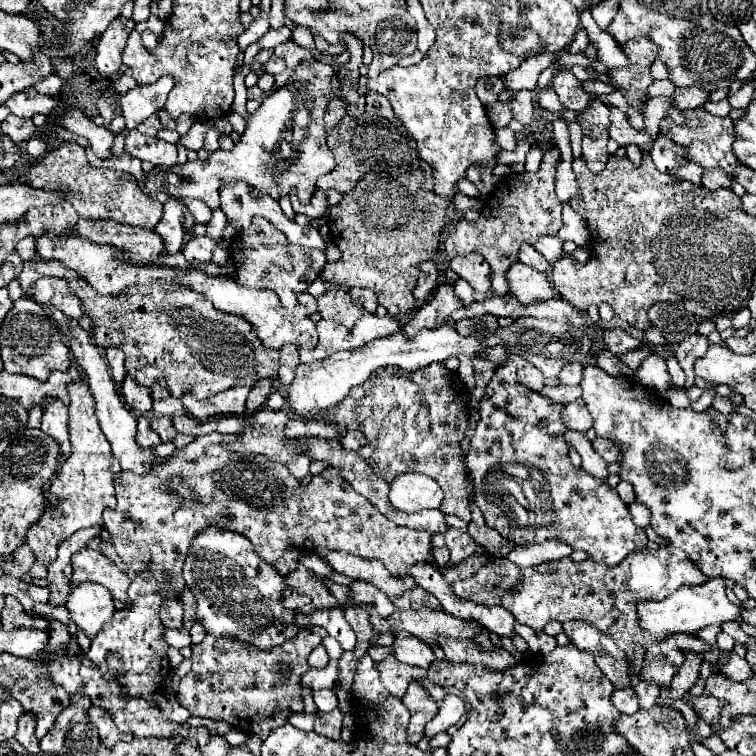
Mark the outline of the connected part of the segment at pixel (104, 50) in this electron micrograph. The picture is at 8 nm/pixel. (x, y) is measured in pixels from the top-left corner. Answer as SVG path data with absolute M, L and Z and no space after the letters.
M117 17L117 19L113 19L113 23L109 23L109 27L105 29L105 33L99 39L97 57L95 57L95 65L97 65L97 71L101 77L113 77L115 73L119 73L121 51L133 29L135 29L133 19Z

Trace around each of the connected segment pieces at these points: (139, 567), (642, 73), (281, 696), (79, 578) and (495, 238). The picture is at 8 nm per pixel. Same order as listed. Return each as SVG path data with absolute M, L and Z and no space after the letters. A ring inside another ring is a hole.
M217 431L195 437L187 447L177 449L169 459L153 461L151 471L145 475L137 475L133 471L119 471L115 473L115 499L117 507L107 507L103 511L103 525L111 533L111 543L117 549L123 563L135 571L137 575L151 569L157 583L165 595L179 595L185 587L183 579L183 561L187 557L187 549L193 537L203 531L205 527L221 527L227 531L235 531L245 535L253 545L261 559L275 565L279 555L285 555L289 547L297 547L301 551L315 553L325 557L331 551L343 551L357 555L361 559L377 559L381 561L387 571L399 579L409 577L411 567L415 563L423 563L431 555L431 533L415 531L409 527L401 527L381 515L363 495L355 493L349 483L339 475L337 467L325 469L321 475L313 477L307 487L303 487L283 463L275 463L267 455L243 455L239 451L229 451L225 445L233 443L237 435L221 435ZM179 475L183 483L193 489L193 495L181 495L173 491L171 479Z
M635 39L623 51L629 57L629 67L613 69L609 71L609 77L623 89L627 103L643 111L643 103L649 99L645 89L653 83L649 75L649 65L657 57L657 47L653 47L649 39Z
M303 631L289 643L269 649L253 651L233 639L217 639L207 635L199 645L193 645L191 663L193 669L181 679L177 701L197 717L223 719L239 731L259 735L265 739L273 727L281 727L289 713L303 711L303 699L299 691L299 679L309 669L307 655L321 643L311 631ZM281 665L289 665L291 671L281 677ZM275 671L275 673L267 673Z
M83 549L71 557L73 575L71 575L71 587L79 587L81 583L99 583L107 587L115 601L129 603L127 599L127 587L131 579L119 571L101 551Z
M551 143L545 149L543 161L535 173L523 171L523 173L509 173L497 181L493 187L493 193L489 193L479 219L467 221L459 219L449 233L445 235L445 251L453 255L467 255L467 253L479 253L487 259L487 263L493 269L493 291L497 295L503 295L505 291L505 271L511 263L517 261L517 251L521 243L535 245L539 237L545 235L557 235L561 229L561 201L555 195L555 169L561 163L561 153L555 143Z

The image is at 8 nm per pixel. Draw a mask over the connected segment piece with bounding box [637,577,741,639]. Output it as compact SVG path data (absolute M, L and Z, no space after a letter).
M711 577L703 585L683 585L663 601L645 601L637 605L639 611L639 627L649 631L655 639L663 639L665 635L683 631L683 633L697 633L699 629L713 625L713 623L723 623L723 621L733 621L741 617L741 609L733 605L727 595L725 595L725 579L723 577Z

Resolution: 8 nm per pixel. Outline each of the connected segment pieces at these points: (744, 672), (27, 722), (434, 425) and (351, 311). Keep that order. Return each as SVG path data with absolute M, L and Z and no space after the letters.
M719 651L717 663L719 663L719 671L723 675L735 679L735 681L745 681L753 673L751 667L749 667L749 663L743 657L739 657L735 651L729 651L729 653Z
M25 713L21 723L19 723L19 729L15 733L15 739L27 749L27 753L31 755L39 755L39 745L37 745L37 737L35 737L35 723L33 723L33 715Z
M431 363L415 373L397 371L397 367L377 371L373 379L355 387L335 407L333 421L349 429L347 435L339 439L341 445L361 455L375 467L381 479L391 481L405 471L429 475L445 493L445 501L439 509L445 515L455 515L469 523L469 483L459 447L459 441L465 437L469 413L469 391L455 371L449 371L443 363Z
M329 289L317 301L319 301L319 313L323 319L337 321L337 323L345 325L347 329L351 329L355 325L355 321L367 313L363 307L357 307L351 301L347 289Z

